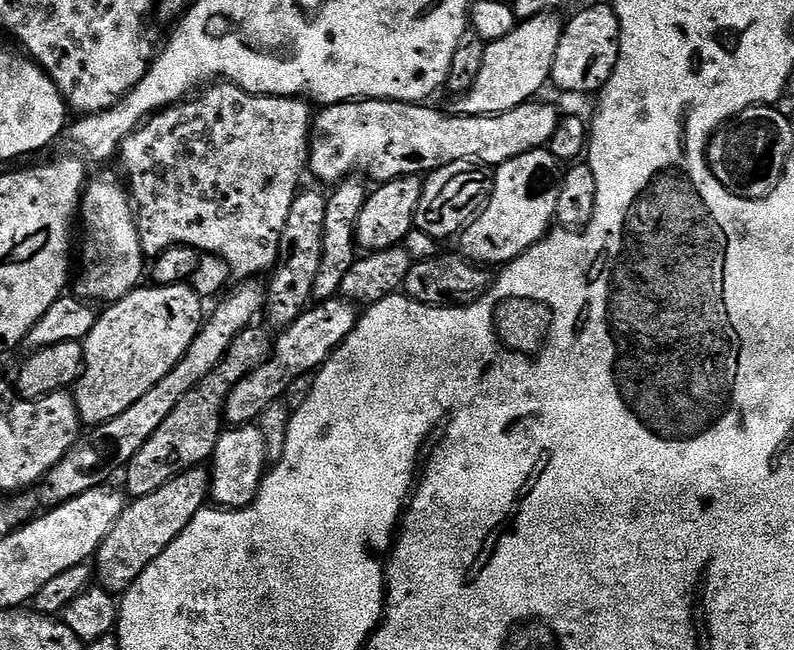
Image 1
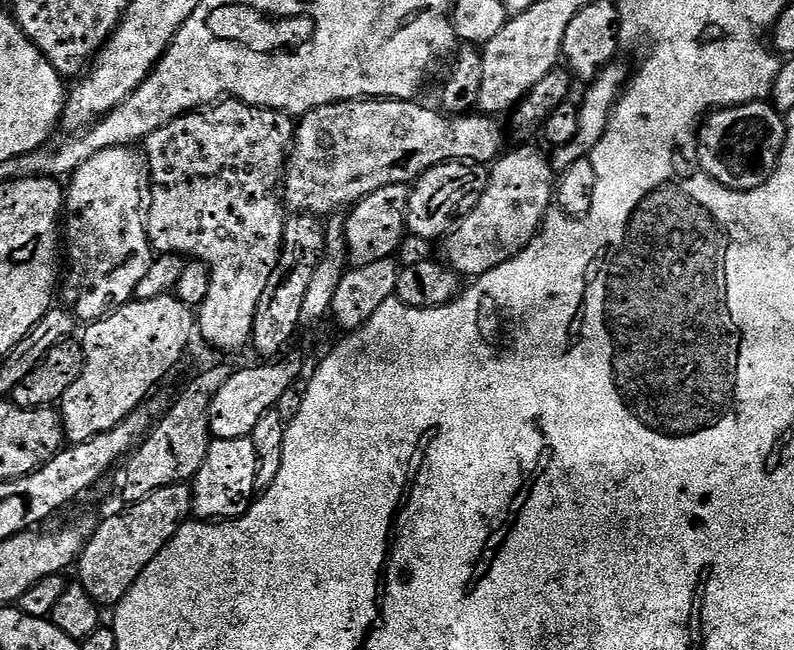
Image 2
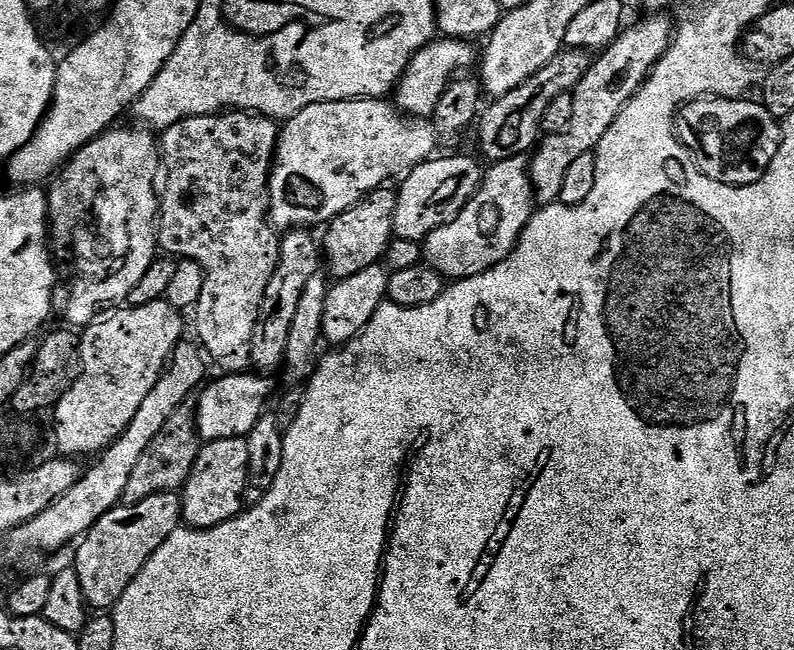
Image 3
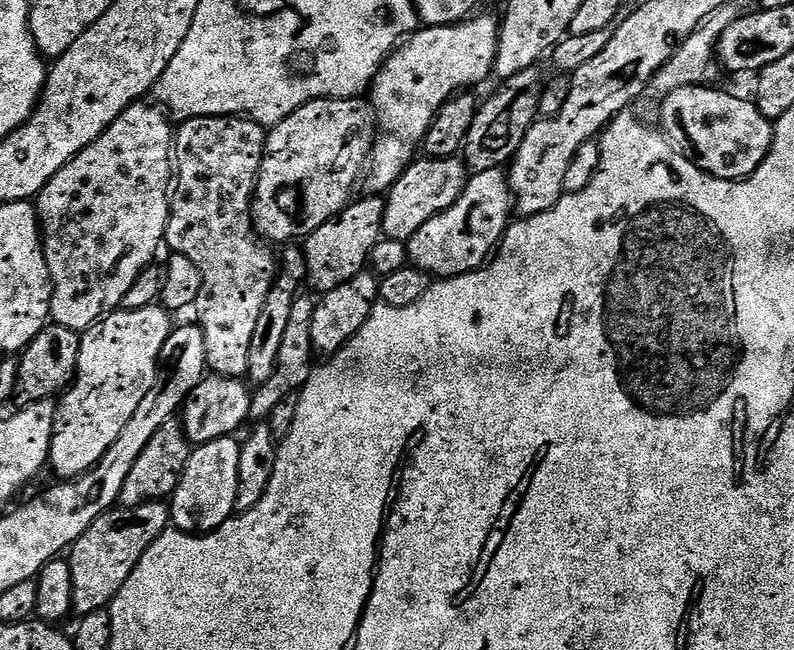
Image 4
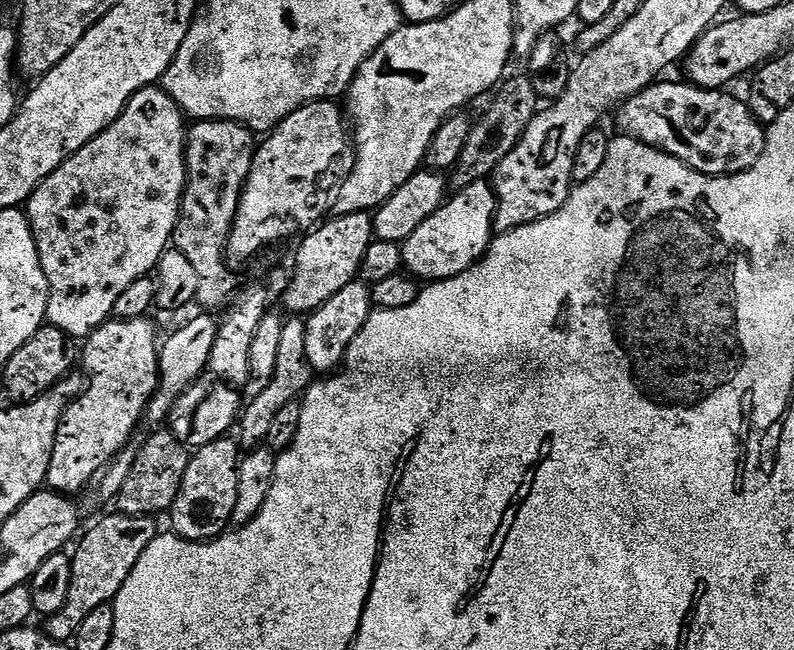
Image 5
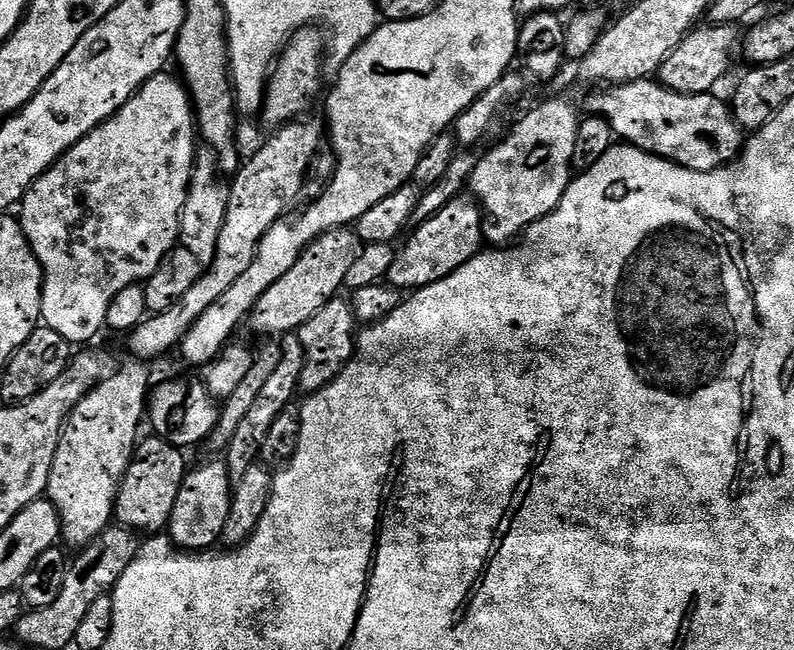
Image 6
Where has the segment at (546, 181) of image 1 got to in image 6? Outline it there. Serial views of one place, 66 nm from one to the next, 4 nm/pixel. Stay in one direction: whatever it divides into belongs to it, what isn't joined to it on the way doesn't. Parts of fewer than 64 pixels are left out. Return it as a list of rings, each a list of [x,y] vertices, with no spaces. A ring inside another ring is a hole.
[[[457,198],[452,200],[434,218],[430,218],[415,229],[403,241],[404,249],[401,247],[394,258],[394,266],[390,266],[387,283],[391,287],[401,290],[415,290],[425,288],[458,270],[470,258],[474,258],[482,251],[484,232],[480,229],[480,205],[471,199]]]

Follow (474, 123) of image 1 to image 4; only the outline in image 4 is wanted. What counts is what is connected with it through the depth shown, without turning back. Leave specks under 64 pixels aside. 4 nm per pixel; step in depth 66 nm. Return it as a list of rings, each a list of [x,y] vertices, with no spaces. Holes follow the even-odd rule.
[[[364,98],[306,102],[298,110],[294,110],[294,114],[290,114],[282,122],[274,125],[268,132],[268,141],[264,147],[264,157],[262,158],[262,166],[260,167],[260,177],[256,180],[256,195],[252,198],[252,226],[256,230],[256,235],[265,241],[271,242],[273,245],[280,244],[279,246],[284,246],[289,242],[299,241],[296,240],[299,236],[301,238],[311,236],[314,230],[318,230],[318,226],[322,226],[322,222],[334,218],[343,208],[347,208],[354,199],[352,191],[355,190],[356,183],[359,180],[361,183],[362,177],[365,175],[366,165],[369,163],[372,145],[375,144],[377,135],[378,121],[370,107],[369,101]]]

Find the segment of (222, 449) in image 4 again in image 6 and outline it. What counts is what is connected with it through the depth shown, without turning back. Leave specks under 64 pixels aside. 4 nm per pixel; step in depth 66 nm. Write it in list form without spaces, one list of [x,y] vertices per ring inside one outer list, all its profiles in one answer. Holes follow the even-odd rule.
[[[220,458],[212,459],[216,460],[208,460],[185,475],[182,490],[178,490],[178,502],[174,502],[174,514],[166,529],[167,535],[177,548],[192,554],[215,549],[221,543],[226,517],[230,515],[234,485],[225,461]]]

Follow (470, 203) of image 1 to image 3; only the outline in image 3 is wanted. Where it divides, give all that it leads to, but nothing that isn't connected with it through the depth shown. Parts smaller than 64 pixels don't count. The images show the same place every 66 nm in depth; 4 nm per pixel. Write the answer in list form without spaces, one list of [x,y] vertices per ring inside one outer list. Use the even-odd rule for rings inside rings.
[[[442,156],[418,165],[412,173],[399,181],[395,230],[399,239],[424,241],[434,230],[454,222],[454,218],[462,214],[464,207],[479,190],[482,179],[479,159],[476,161],[468,156]]]

